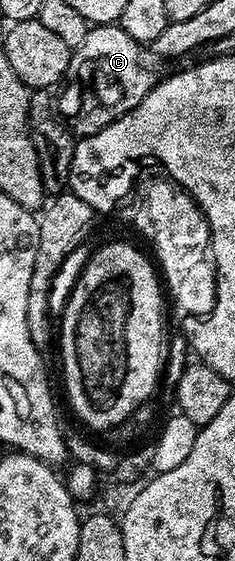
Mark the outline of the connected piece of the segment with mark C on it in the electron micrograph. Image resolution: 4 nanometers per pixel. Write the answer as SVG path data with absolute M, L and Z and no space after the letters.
M119 24L92 25L88 30L86 39L72 54L68 73L64 76L62 88L58 93L58 113L66 122L73 134L80 137L94 135L102 127L114 123L122 115L134 111L142 99L156 86L158 74L154 66L148 62L149 54L144 54L145 46L139 41L130 39L126 31L120 28Z

